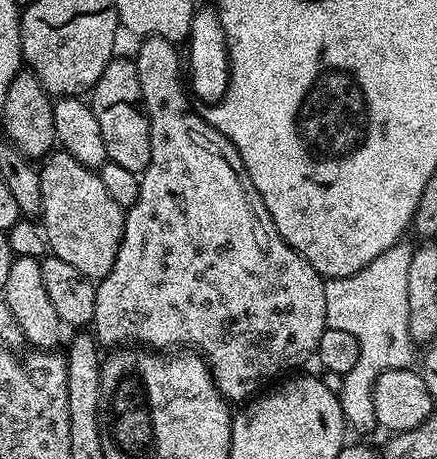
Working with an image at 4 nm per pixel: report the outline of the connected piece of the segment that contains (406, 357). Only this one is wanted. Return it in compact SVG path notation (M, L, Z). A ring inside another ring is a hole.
M402 240L395 243L390 250L383 252L367 268L355 272L350 278L330 278L326 281L329 287L329 314L325 317L326 327L351 332L359 344L359 358L355 366L344 375L343 388L340 392L341 407L346 423L357 430L378 429L375 420L375 404L373 389L375 380L388 370L408 370L414 365L413 349L415 343L409 327L409 309L407 308L407 275L411 273L411 256L415 249L414 243Z

